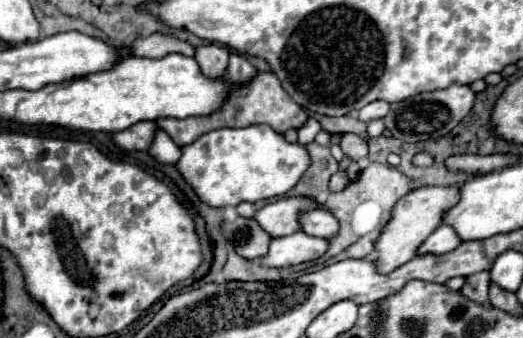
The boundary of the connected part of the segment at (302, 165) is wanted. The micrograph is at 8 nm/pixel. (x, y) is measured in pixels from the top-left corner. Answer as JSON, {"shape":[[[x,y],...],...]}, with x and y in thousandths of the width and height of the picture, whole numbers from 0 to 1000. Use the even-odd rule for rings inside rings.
{"shape":[[[511,367],[419,379],[388,396],[361,432],[350,432],[350,462],[338,479],[338,497],[392,604],[453,609],[461,598],[541,580],[564,556],[591,497],[591,450],[579,426],[549,420],[541,396],[522,391]]]}

